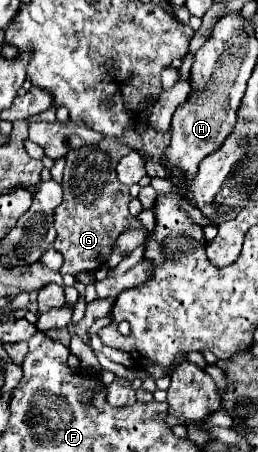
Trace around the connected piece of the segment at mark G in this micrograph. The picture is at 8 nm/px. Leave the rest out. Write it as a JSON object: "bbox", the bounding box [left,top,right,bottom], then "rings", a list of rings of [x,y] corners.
{"bbox":[53,138,143,274],"rings":[[[105,138],[99,144],[83,146],[67,154],[65,174],[63,174],[63,202],[55,210],[55,230],[57,238],[53,248],[63,254],[61,274],[93,272],[107,262],[111,248],[117,236],[127,228],[143,228],[137,218],[129,212],[129,186],[117,180],[117,162],[121,156],[129,154],[131,148],[125,148],[119,140]]]}

